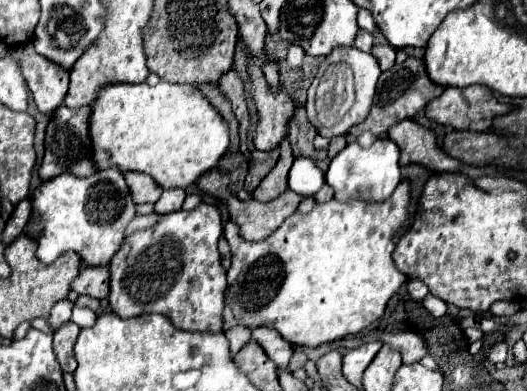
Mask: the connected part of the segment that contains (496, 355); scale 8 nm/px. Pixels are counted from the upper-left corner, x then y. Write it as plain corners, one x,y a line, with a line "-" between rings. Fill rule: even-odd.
505,342
495,344
495,346
489,350
487,358
489,358
491,362
505,362
505,358
507,358
507,344
505,344

